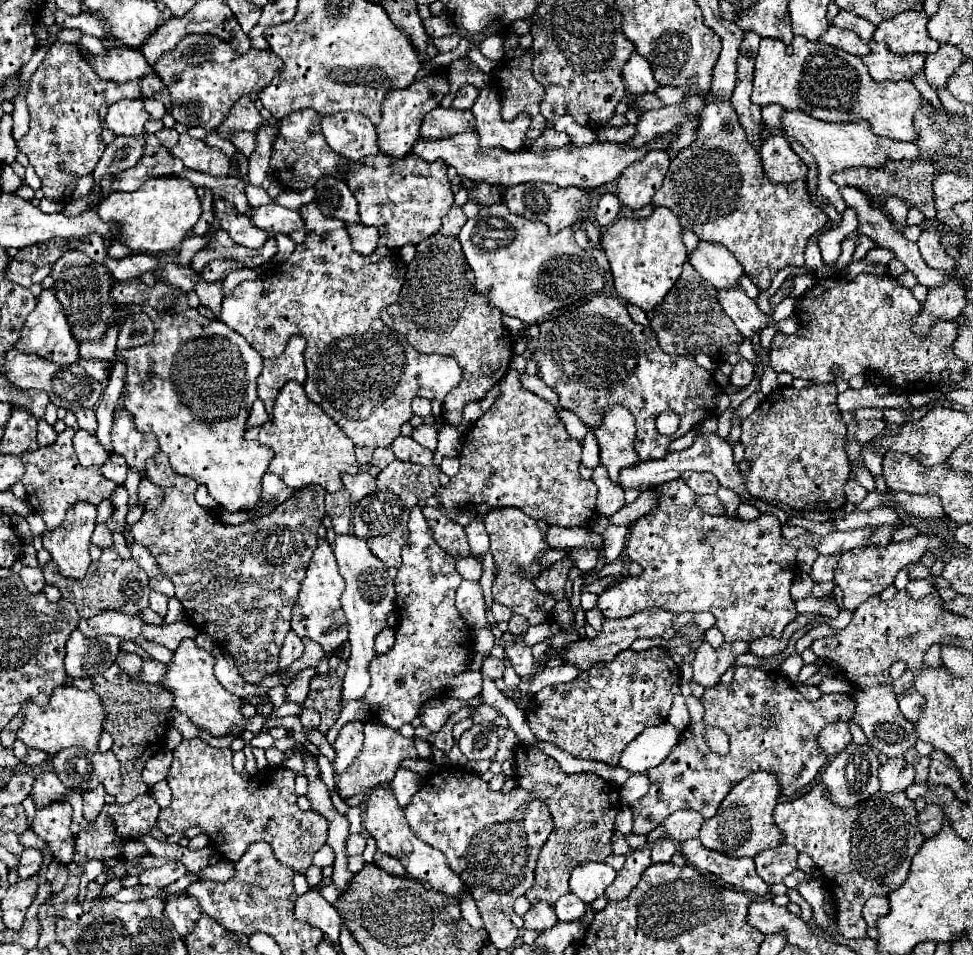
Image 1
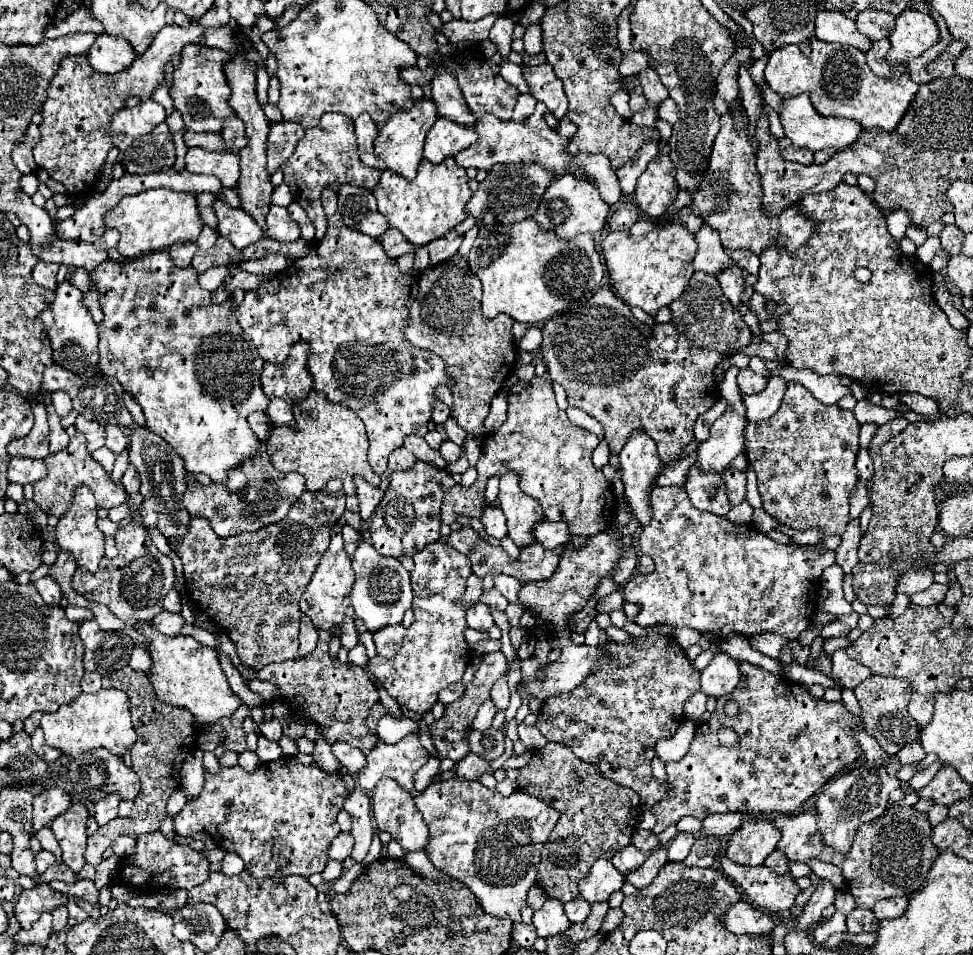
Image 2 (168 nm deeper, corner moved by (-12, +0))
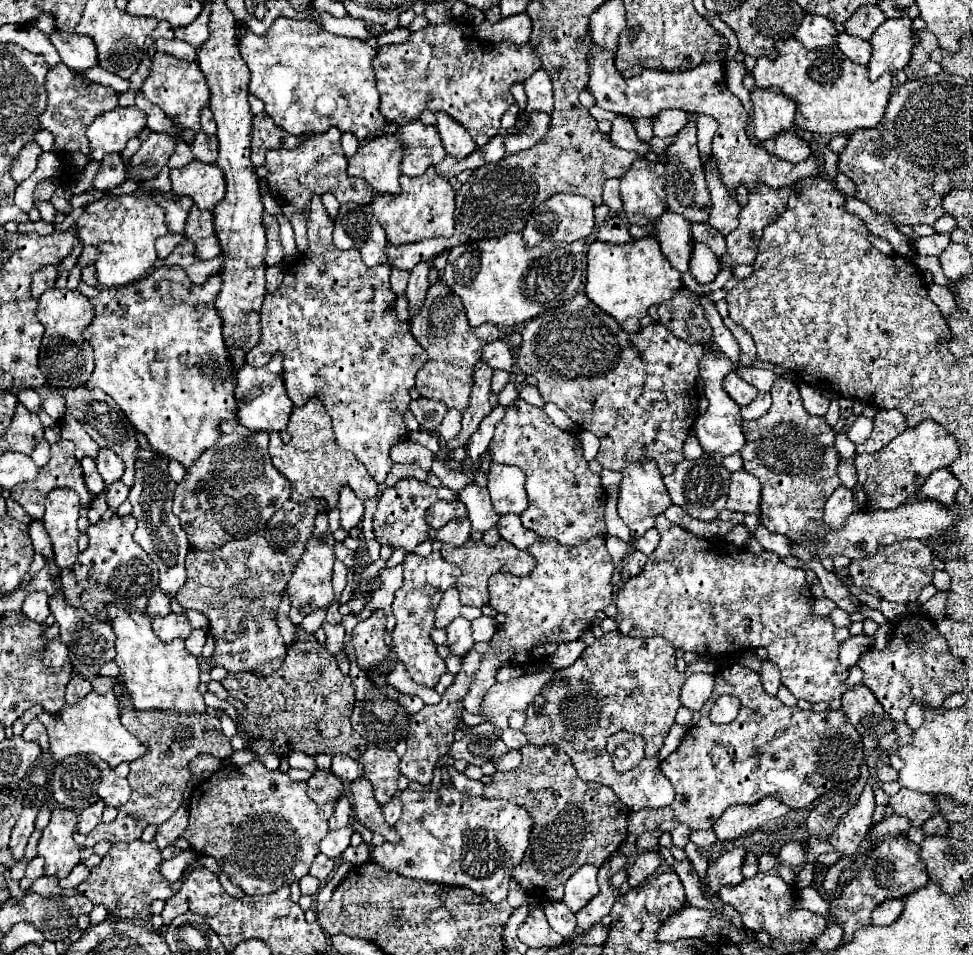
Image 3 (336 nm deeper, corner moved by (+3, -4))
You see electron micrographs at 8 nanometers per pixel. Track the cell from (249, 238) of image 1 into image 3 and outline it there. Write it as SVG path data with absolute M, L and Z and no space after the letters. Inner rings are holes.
M196 206L190 208L186 228L184 228L186 240L194 244L194 254L200 260L208 260L220 254L220 244L214 232L214 218L212 212L200 210Z

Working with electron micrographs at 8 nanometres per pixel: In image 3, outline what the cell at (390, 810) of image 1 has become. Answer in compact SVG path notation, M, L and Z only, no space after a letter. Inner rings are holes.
M362 776L362 778L356 778L350 786L352 786L350 788L350 800L354 800L352 806L354 806L354 814L356 814L358 822L364 828L368 828L370 832L382 834L386 842L396 844L400 838L396 836L396 830L386 824L384 814L382 814L382 806L374 800L372 784Z

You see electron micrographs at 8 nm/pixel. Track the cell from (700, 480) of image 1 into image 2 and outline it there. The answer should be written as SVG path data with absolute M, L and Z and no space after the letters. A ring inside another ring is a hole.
M735 468L723 470L723 486L731 504L739 504L741 500L745 500L745 482L745 472Z

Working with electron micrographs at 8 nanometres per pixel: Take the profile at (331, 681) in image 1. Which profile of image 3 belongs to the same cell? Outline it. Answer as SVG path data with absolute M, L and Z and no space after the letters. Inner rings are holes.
M298 630L296 640L290 644L288 654L280 666L280 670L270 678L258 678L252 672L244 674L228 674L222 680L222 686L228 690L228 694L236 700L240 700L246 710L238 716L238 726L244 732L246 744L244 750L252 750L260 756L264 754L276 754L280 758L286 758L290 752L304 752L308 756L316 754L346 754L354 760L366 750L366 740L354 732L350 726L350 716L354 708L354 688L350 676L344 676L334 660L334 656L316 640L314 634L308 634L304 630Z

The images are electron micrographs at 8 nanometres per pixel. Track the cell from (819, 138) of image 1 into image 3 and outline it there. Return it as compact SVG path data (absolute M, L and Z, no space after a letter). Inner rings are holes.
M754 88L750 92L750 100L754 112L752 126L758 140L768 140L780 132L794 130L796 104L784 94L766 88Z

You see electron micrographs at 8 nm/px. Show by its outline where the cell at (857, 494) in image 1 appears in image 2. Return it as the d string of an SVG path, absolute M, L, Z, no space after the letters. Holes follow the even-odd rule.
M865 448L859 450L857 454L857 470L859 470L859 478L869 484L871 482L871 476L873 476L873 462L869 458L869 452Z

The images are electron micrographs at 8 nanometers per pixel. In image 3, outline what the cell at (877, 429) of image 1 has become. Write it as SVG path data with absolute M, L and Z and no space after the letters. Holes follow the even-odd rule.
M880 410L874 418L874 430L872 430L870 438L864 444L856 446L856 452L874 454L874 452L882 450L886 444L890 444L890 440L896 438L896 434L904 432L906 428L908 428L906 420L898 410Z

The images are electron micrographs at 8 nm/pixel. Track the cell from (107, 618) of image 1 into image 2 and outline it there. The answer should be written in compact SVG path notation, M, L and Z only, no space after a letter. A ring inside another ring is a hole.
M161 610L153 620L151 620L151 626L167 636L175 636L179 634L181 626L185 624L185 620L181 618L181 614L171 614L167 610Z

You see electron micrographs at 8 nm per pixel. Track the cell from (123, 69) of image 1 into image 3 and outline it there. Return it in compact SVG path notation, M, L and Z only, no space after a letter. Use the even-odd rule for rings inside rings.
M56 30L48 38L54 44L54 48L58 50L62 62L70 70L82 72L82 70L92 68L94 64L98 64L96 46L94 46L94 42L88 36L78 36L78 34L68 34L68 32Z

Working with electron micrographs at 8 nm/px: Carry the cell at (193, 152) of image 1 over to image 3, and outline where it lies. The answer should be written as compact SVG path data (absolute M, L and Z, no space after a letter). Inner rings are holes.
M194 160L186 168L170 170L172 190L182 196L190 196L200 210L214 210L224 198L226 184L224 172L214 164Z

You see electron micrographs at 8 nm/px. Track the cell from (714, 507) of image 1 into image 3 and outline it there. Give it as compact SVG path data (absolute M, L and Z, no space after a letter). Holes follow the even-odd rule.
M702 456L698 460L682 460L676 466L674 474L664 476L664 484L674 504L684 508L688 514L692 514L698 520L716 520L718 514L726 508L728 480L730 480L730 472L726 470L726 466L708 456Z

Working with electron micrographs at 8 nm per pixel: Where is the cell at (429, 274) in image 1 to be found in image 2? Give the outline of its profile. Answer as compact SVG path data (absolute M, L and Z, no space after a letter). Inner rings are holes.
M455 254L443 264L429 266L419 276L419 294L409 310L405 338L419 348L439 354L447 364L447 374L455 378L451 388L451 416L465 432L483 436L483 420L489 414L491 400L505 388L505 382L517 370L517 344L511 334L511 316L499 314L487 320L481 314L481 284L467 268L467 258Z

